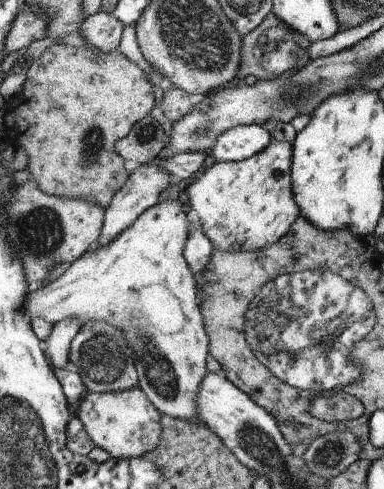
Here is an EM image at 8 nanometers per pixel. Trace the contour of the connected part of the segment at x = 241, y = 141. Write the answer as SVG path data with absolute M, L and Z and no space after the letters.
M259 124L237 125L222 132L208 154L212 161L239 162L260 153L271 141Z

